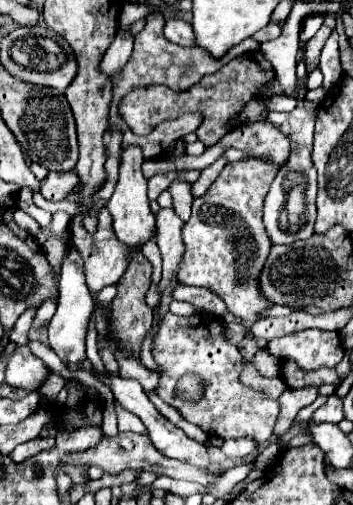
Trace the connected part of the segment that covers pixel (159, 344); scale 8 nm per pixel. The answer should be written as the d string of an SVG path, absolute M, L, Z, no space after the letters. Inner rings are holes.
M168 313L160 325L154 345L154 359L164 369L158 395L160 399L174 407L186 421L198 425L202 431L220 435L222 439L234 437L252 437L258 445L264 445L272 437L272 429L278 417L278 401L266 397L260 391L254 391L240 383L242 371L242 355L236 345L224 339L224 323L218 317L210 317L204 313L196 313L192 317L178 317ZM184 373L196 373L204 379L204 397L198 403L186 403L174 395L176 381Z

